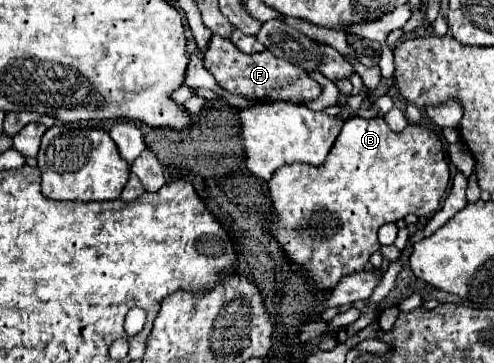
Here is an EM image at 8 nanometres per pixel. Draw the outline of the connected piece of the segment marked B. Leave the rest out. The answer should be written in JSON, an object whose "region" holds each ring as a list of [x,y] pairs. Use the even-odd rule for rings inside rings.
{"region":[[[352,116],[344,120],[342,132],[338,134],[334,148],[322,166],[312,166],[310,170],[308,164],[290,164],[274,172],[270,180],[270,198],[272,210],[276,212],[276,222],[268,222],[266,228],[282,244],[288,258],[310,272],[318,288],[334,288],[344,276],[362,272],[370,254],[380,250],[376,232],[382,224],[398,222],[406,214],[416,214],[422,218],[432,216],[442,204],[448,182],[448,158],[442,138],[434,128],[424,124],[408,124],[402,132],[394,132],[382,116]]]}

